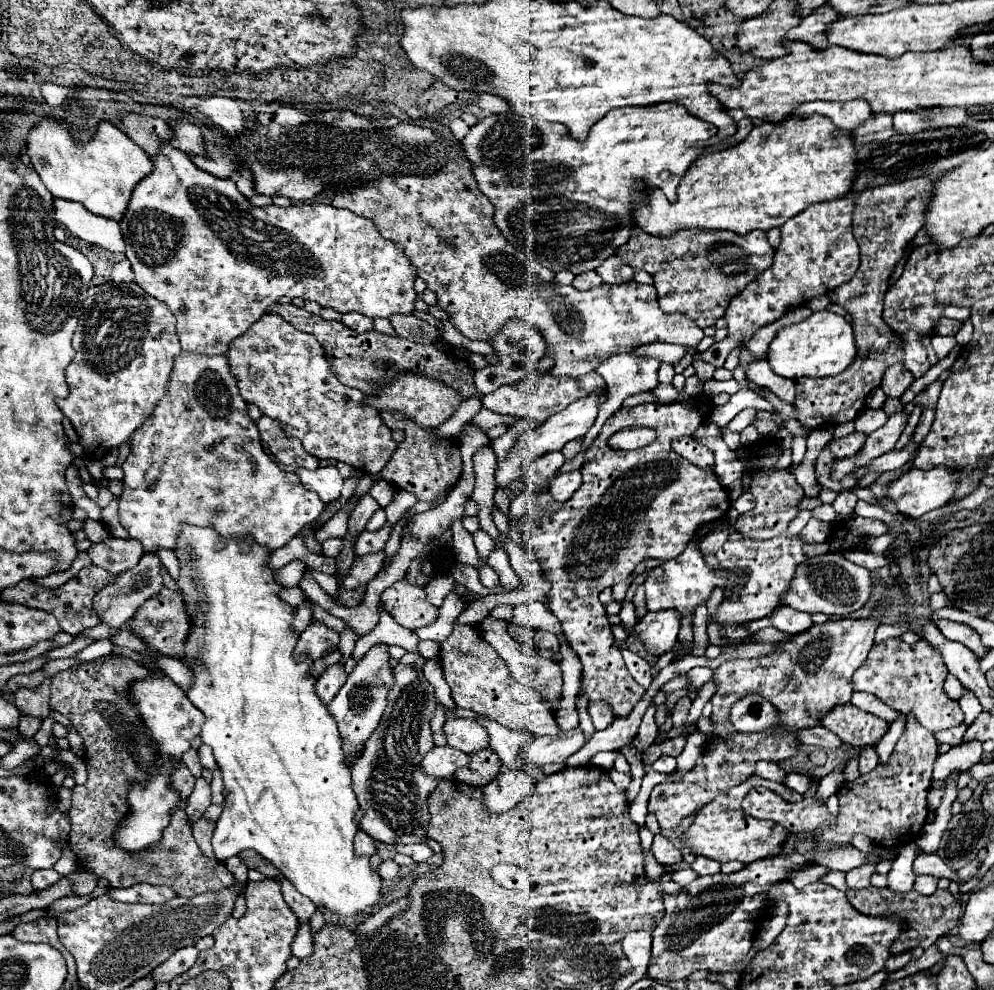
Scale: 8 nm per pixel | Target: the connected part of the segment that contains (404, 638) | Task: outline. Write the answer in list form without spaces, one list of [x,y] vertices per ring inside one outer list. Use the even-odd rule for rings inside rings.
[[[380,605],[380,621],[378,621],[378,625],[370,633],[362,635],[356,641],[356,647],[354,647],[352,655],[358,661],[376,643],[388,643],[388,645],[398,645],[398,647],[402,647],[406,651],[416,651],[418,641],[420,639],[418,639],[418,635],[412,629],[402,627],[400,623],[396,623],[396,619],[390,613],[386,613],[386,609]]]

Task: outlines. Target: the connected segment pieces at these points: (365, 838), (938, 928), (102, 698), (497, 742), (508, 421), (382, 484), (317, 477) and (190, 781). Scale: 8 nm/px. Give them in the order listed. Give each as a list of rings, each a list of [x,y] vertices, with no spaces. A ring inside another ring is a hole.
[[[362,829],[356,833],[356,837],[354,837],[354,851],[356,851],[356,855],[360,853],[360,855],[374,855],[376,853],[376,841],[368,835],[368,833],[364,833]]]
[[[866,887],[866,889],[848,889],[846,891],[848,901],[852,903],[852,907],[856,907],[860,913],[864,915],[902,915],[908,921],[908,931],[904,935],[900,935],[894,943],[892,943],[892,953],[906,953],[914,947],[926,947],[926,939],[930,943],[938,941],[940,935],[948,933],[950,929],[954,929],[960,921],[960,913],[962,913],[962,905],[950,895],[950,891],[942,891],[938,889],[932,895],[920,895],[916,891],[912,893],[892,893],[892,889],[884,887]]]
[[[104,655],[74,669],[60,671],[50,679],[50,707],[66,715],[82,735],[84,761],[88,767],[88,781],[72,789],[72,831],[68,845],[76,853],[80,869],[92,873],[96,879],[106,879],[110,887],[152,883],[166,885],[182,897],[232,887],[236,879],[226,865],[212,861],[198,849],[192,837],[192,825],[188,825],[188,817],[184,813],[184,803],[172,813],[172,821],[168,829],[164,829],[164,839],[154,847],[154,853],[128,855],[112,841],[116,825],[128,811],[126,793],[132,781],[144,781],[144,777],[148,777],[148,767],[154,761],[154,751],[150,749],[144,723],[128,701],[128,685],[144,675],[146,669],[134,659]]]
[[[478,715],[476,721],[488,731],[490,747],[500,755],[500,761],[502,761],[508,769],[514,769],[518,751],[520,751],[520,747],[524,745],[524,741],[528,741],[528,735],[522,733],[522,731],[506,729],[506,727],[502,727],[500,723],[490,721],[488,715]]]
[[[480,409],[480,413],[472,419],[472,425],[480,427],[482,431],[490,429],[490,427],[496,427],[496,425],[514,425],[518,423],[520,419],[514,417],[514,415],[496,415],[494,411],[488,411],[488,409]]]
[[[378,481],[368,491],[368,495],[372,495],[380,503],[380,507],[386,507],[392,501],[392,493],[394,493],[394,487],[388,481]]]
[[[334,465],[318,467],[314,471],[298,469],[296,475],[300,477],[300,483],[304,485],[304,489],[316,492],[324,503],[336,501],[340,497],[342,475],[338,473],[338,469]]]
[[[180,765],[180,769],[172,775],[172,785],[176,787],[176,791],[180,791],[182,801],[186,801],[186,797],[192,793],[194,789],[194,777],[192,773],[186,769],[186,765]]]

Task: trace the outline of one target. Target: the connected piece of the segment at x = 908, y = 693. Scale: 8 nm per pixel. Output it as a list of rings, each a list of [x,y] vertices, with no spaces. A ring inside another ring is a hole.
[[[886,639],[870,649],[866,661],[856,669],[852,677],[852,687],[854,691],[876,695],[882,703],[904,715],[914,713],[914,717],[908,715],[904,733],[920,733],[918,729],[922,729],[922,725],[930,731],[940,731],[956,727],[964,721],[964,713],[960,711],[958,703],[952,701],[942,689],[946,675],[948,669],[940,653],[928,641],[906,645],[900,639]],[[916,717],[920,723],[914,723]]]

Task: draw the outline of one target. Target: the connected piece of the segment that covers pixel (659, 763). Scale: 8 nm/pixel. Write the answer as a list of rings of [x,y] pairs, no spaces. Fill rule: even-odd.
[[[662,755],[662,757],[658,757],[652,763],[652,769],[654,771],[660,771],[660,773],[672,773],[676,769],[676,759],[674,757],[668,757],[668,755]]]

